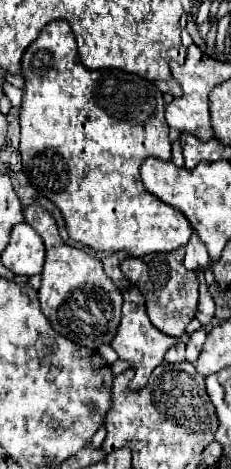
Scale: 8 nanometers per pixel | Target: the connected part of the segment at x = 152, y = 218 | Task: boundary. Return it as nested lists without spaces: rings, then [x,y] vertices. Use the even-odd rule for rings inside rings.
[[[65,20],[49,22],[39,38],[21,58],[25,78],[21,122],[21,164],[29,182],[61,210],[71,240],[93,248],[95,252],[125,252],[145,256],[153,252],[173,252],[191,238],[187,218],[151,196],[141,182],[139,168],[145,156],[171,154],[169,126],[165,122],[165,102],[155,84],[127,74],[123,70],[87,70],[83,68],[71,26]]]

